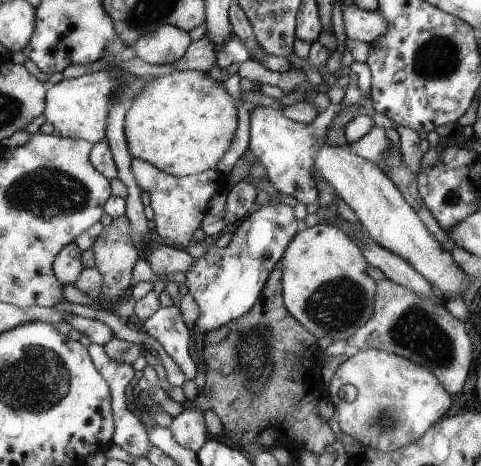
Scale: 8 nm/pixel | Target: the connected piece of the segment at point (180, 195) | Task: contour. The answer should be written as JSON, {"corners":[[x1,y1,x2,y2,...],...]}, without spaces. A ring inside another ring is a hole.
{"corners":[[132,157,132,173,134,173,136,185,140,187,140,191,153,210,152,218,156,223,153,233,155,238,174,247,188,245,190,239,194,239,192,233,200,227,202,219,206,217,212,195,216,195,222,179,227,179,222,177,222,172,215,169,196,175,174,177,138,157]]}

